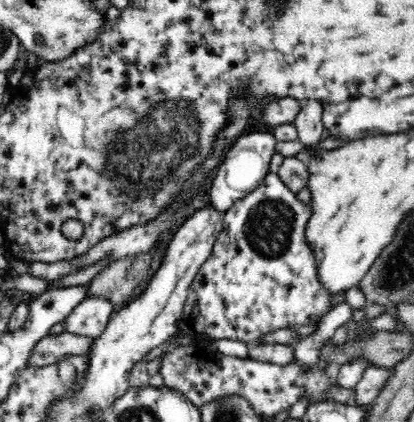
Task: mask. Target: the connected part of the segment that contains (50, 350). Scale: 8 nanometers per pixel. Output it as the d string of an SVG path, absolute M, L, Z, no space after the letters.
M68 332L44 336L39 342L35 343L34 347L30 350L30 357L27 358L27 367L47 366L48 364L55 363L59 357L69 358L72 354L78 355L85 351L89 353L92 340L93 338L77 336L76 334L69 334Z

